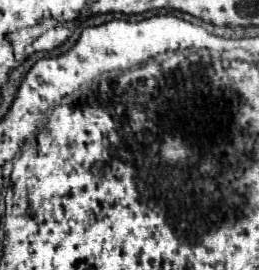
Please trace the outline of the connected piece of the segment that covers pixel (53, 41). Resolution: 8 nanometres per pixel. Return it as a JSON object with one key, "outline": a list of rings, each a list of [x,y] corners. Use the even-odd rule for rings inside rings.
{"outline":[[[67,27],[47,29],[47,31],[41,33],[31,45],[25,47],[25,53],[31,55],[31,53],[35,53],[35,51],[53,51],[53,49],[59,47],[69,35],[71,35],[71,31],[67,31]]]}

